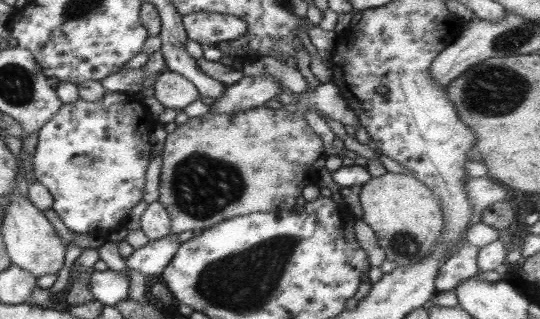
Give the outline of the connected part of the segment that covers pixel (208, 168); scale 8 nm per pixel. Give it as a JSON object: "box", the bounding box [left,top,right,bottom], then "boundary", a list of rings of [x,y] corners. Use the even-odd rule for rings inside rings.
{"box":[158,106,328,234],"boundary":[[[257,106],[251,109],[243,110],[234,114],[207,113],[197,117],[191,117],[185,124],[179,124],[171,132],[166,133],[165,144],[161,153],[162,166],[158,181],[158,202],[163,205],[170,219],[170,234],[178,234],[182,231],[192,231],[195,234],[204,229],[209,229],[212,225],[230,217],[242,216],[248,213],[269,213],[275,210],[291,209],[297,203],[297,197],[301,195],[301,189],[307,185],[313,185],[318,182],[319,171],[324,170],[325,160],[328,155],[323,151],[323,143],[311,127],[305,121],[302,114],[298,111],[290,113],[281,107],[278,109],[267,108],[266,106]]]}

